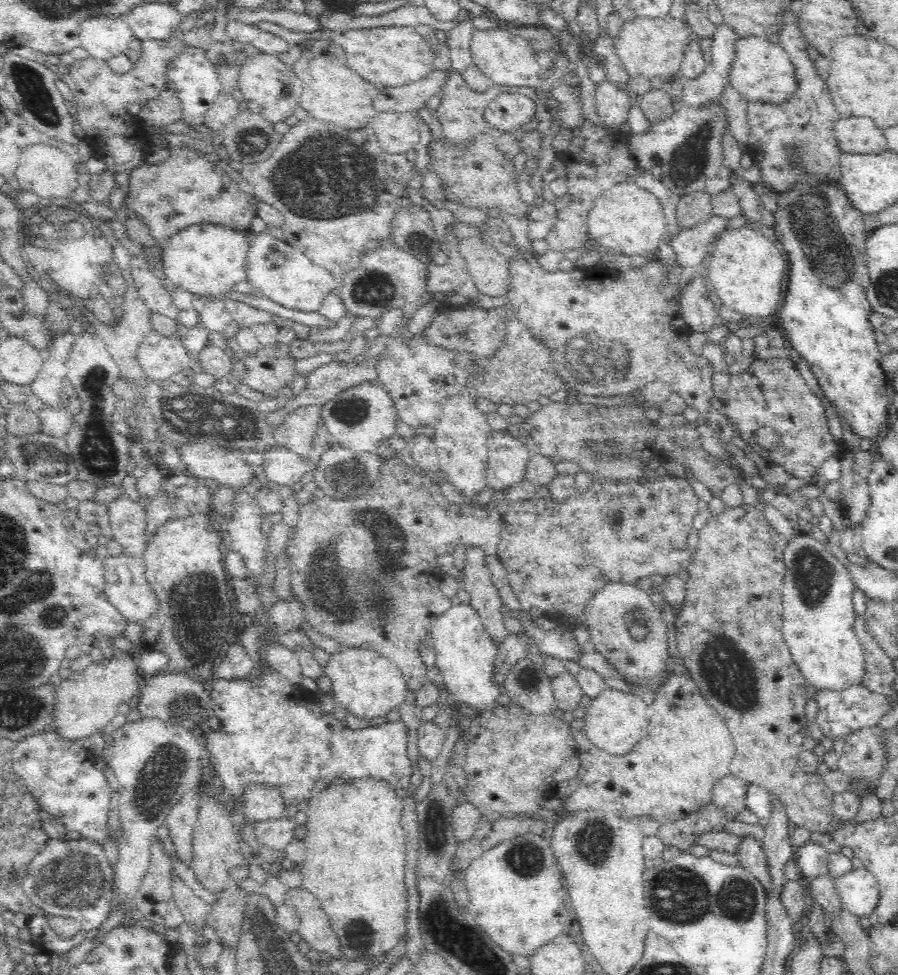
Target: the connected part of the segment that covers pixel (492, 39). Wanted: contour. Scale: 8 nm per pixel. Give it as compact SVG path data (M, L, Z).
M498 26L496 28L488 28L488 30L475 29L470 48L472 49L474 65L492 78L496 85L524 86L538 89L543 70L540 64L536 62L536 49L522 35Z

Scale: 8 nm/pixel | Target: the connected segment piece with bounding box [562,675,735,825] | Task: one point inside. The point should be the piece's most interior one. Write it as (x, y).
(671, 772)

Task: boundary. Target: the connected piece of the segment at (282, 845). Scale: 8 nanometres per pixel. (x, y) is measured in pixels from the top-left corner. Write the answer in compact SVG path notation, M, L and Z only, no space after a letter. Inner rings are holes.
M290 817L258 821L254 824L254 836L261 845L274 850L285 850L288 843L294 839L293 831L296 826Z

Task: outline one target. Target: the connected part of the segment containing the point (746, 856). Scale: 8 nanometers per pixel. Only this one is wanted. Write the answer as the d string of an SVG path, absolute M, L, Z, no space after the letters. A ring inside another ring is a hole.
M752 836L742 838L736 853L740 864L763 885L767 898L775 892L772 874L768 869L768 859L763 851L762 841Z

